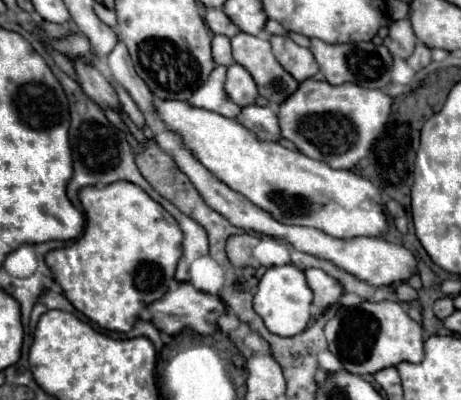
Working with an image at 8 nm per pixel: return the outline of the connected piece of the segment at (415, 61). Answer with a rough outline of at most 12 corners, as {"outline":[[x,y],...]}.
{"outline":[[418,42],[406,62],[412,70],[430,64],[430,48]]}

